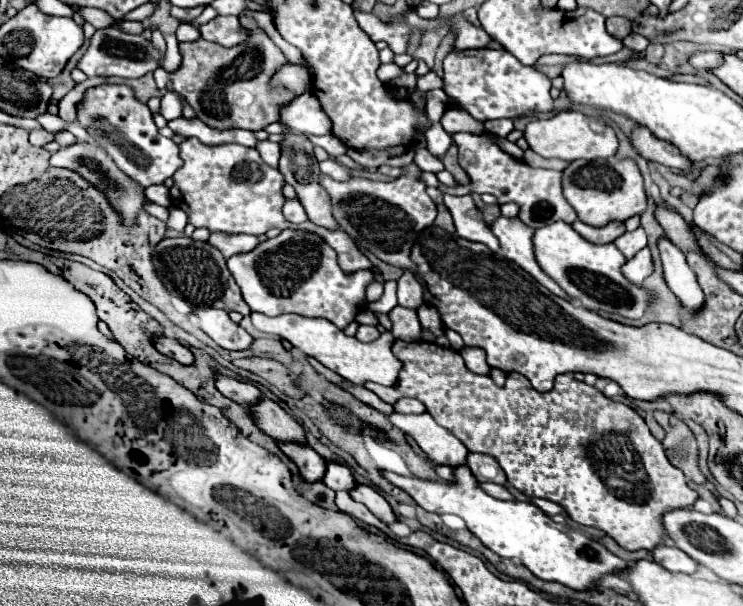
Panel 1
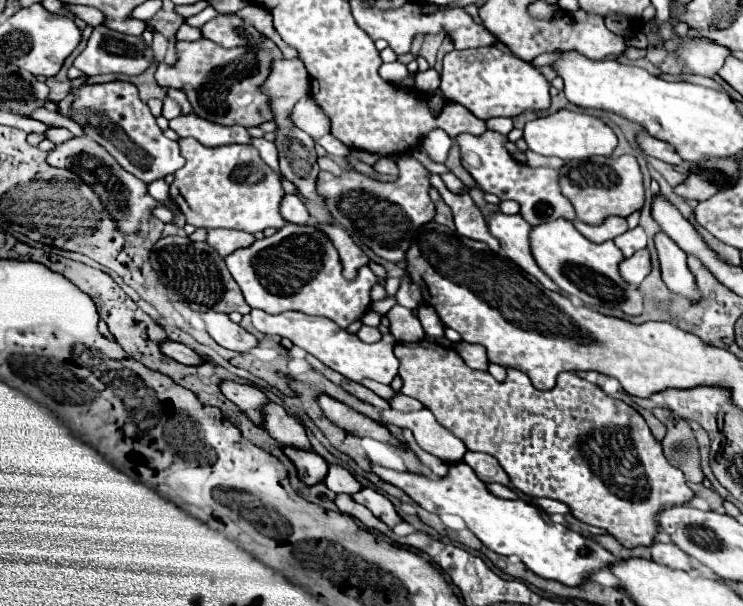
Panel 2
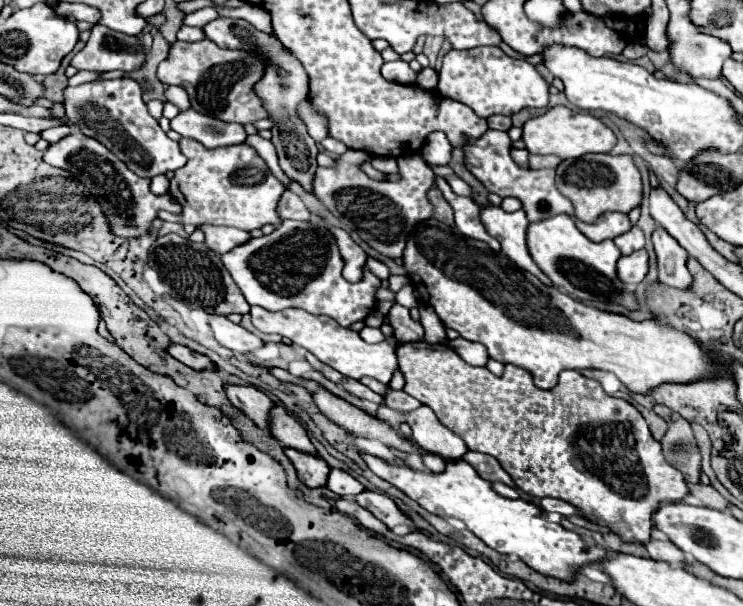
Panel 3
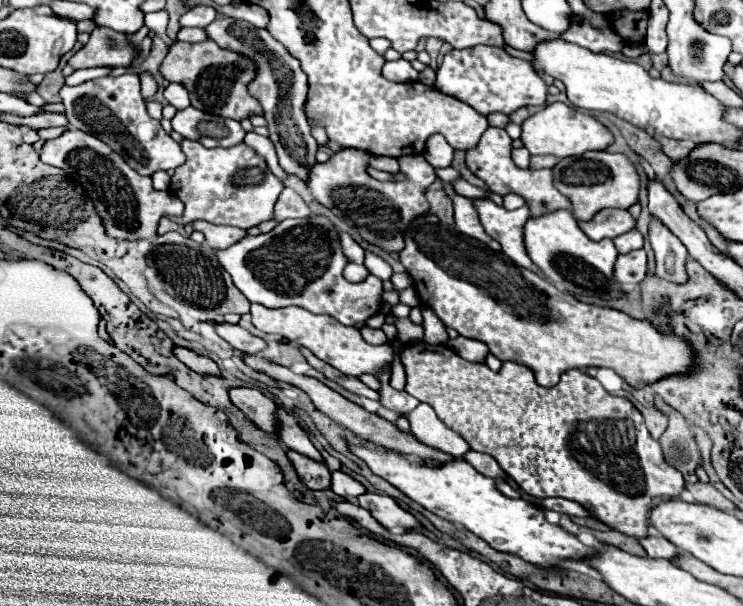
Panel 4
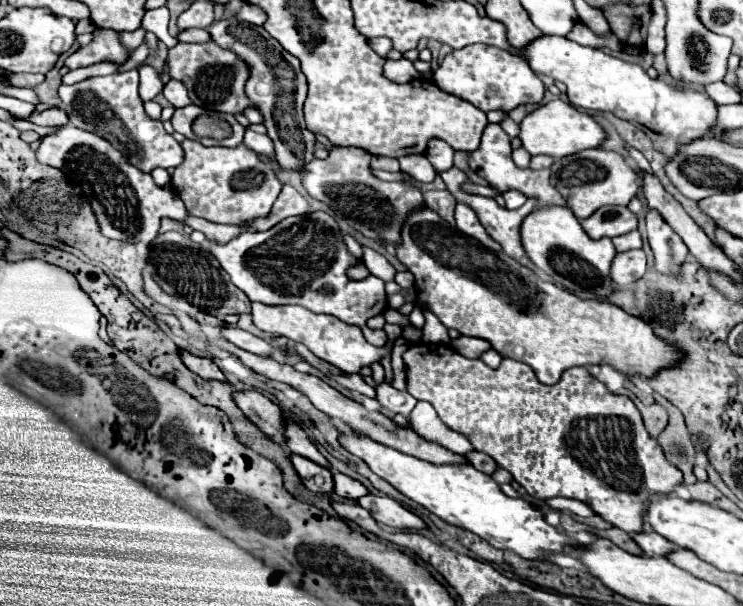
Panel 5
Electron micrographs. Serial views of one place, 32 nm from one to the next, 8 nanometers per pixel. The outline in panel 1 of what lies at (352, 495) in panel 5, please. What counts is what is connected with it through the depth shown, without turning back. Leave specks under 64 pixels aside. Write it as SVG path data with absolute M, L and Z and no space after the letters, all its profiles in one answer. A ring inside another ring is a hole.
M328 462L328 468L326 468L326 474L324 474L322 482L334 492L338 492L338 490L350 492L356 486L356 480L354 480L352 472L346 466L336 464L336 462Z

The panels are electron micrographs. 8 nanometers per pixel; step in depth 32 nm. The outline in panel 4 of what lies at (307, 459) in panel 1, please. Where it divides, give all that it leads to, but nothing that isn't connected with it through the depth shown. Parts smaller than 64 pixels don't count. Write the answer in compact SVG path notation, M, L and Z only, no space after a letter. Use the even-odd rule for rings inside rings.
M288 452L288 458L290 462L294 464L300 480L310 488L310 490L328 490L330 488L330 470L320 464L320 462L314 462L298 452Z

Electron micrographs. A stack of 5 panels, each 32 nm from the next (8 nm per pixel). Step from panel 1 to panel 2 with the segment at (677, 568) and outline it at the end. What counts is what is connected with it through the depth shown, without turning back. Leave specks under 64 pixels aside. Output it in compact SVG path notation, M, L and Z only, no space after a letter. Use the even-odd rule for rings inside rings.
M652 542L650 546L650 554L652 554L652 560L660 562L660 564L666 564L670 568L676 568L676 570L692 570L694 564L690 562L690 558L680 550L676 548L674 544L664 544L664 542Z

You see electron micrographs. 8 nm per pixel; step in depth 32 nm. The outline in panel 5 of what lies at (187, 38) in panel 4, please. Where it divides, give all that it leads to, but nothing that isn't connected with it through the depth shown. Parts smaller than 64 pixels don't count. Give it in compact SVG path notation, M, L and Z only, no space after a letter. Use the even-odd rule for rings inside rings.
M190 28L190 30L184 30L178 34L178 40L180 42L210 42L212 38L208 36L206 30L200 30L200 28Z

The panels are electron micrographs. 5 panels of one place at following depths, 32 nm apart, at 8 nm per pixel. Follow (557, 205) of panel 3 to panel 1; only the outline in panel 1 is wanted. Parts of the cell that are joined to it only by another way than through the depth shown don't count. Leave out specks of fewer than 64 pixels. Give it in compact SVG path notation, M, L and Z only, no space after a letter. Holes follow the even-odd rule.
M460 132L452 138L458 146L460 166L468 172L472 184L470 186L457 186L456 188L441 185L439 187L440 191L456 194L456 196L472 194L472 192L478 192L478 194L488 192L488 194L494 194L498 198L498 204L516 202L520 206L520 220L524 224L528 224L530 228L540 228L540 226L552 224L556 220L564 220L568 224L574 222L572 220L572 206L562 196L562 176L560 176L560 172L546 170L546 168L532 168L532 166L512 158L492 138L486 138L486 132L480 134L480 136Z

